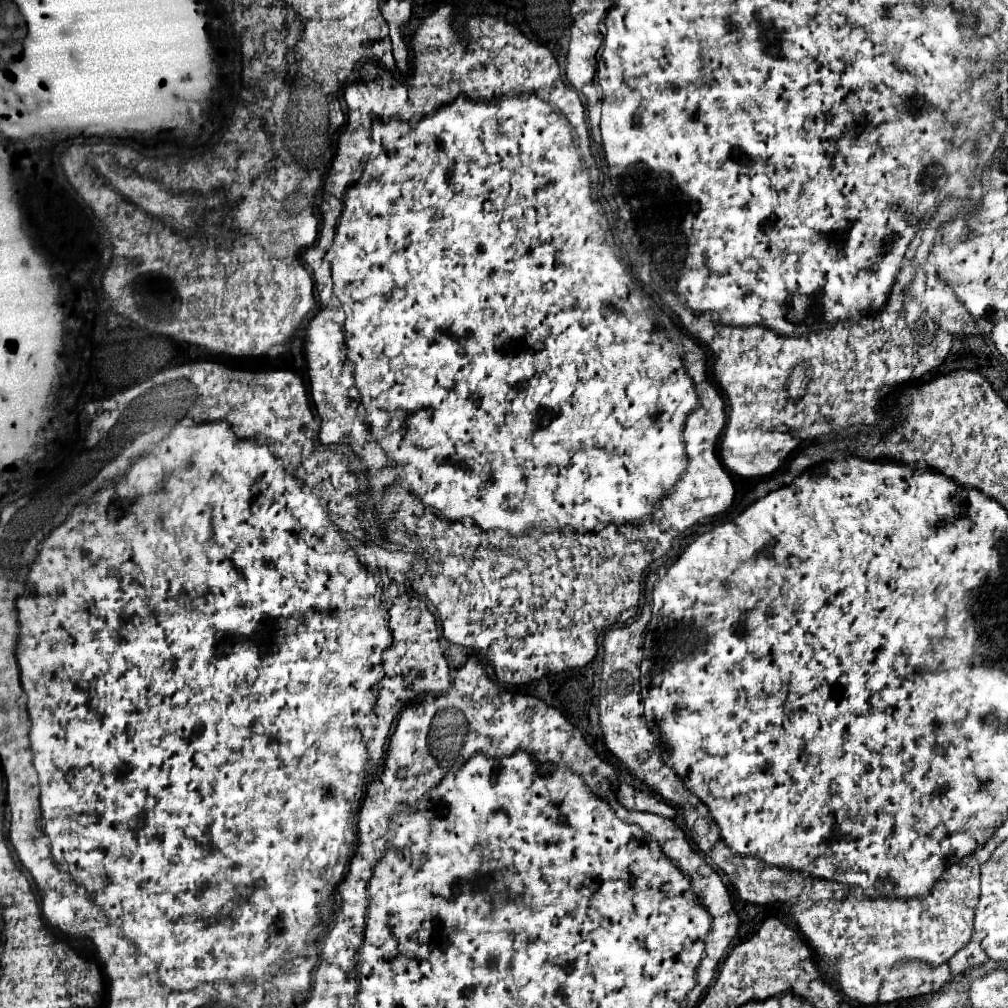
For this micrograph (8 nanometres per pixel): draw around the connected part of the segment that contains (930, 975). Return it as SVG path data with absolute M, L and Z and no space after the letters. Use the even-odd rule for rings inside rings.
M898 963L884 979L880 989L880 1003L892 1003L938 991L952 977L948 965L928 967L922 963Z

